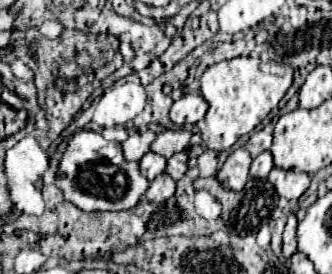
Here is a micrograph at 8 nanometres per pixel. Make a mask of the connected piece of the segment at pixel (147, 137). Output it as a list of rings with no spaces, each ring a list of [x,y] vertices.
[[[137,131],[133,135],[127,137],[127,141],[123,143],[123,155],[127,161],[141,161],[141,157],[149,151],[149,145],[153,143],[155,133],[147,131]]]

